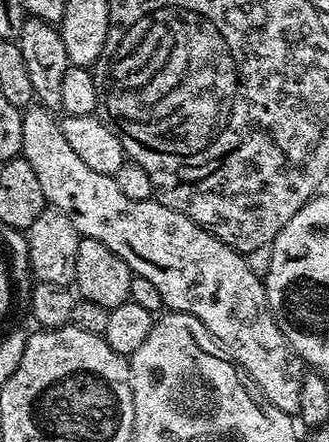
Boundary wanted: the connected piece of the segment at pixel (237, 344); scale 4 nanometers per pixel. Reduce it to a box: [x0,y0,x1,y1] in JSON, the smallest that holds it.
[21,104,307,416]

